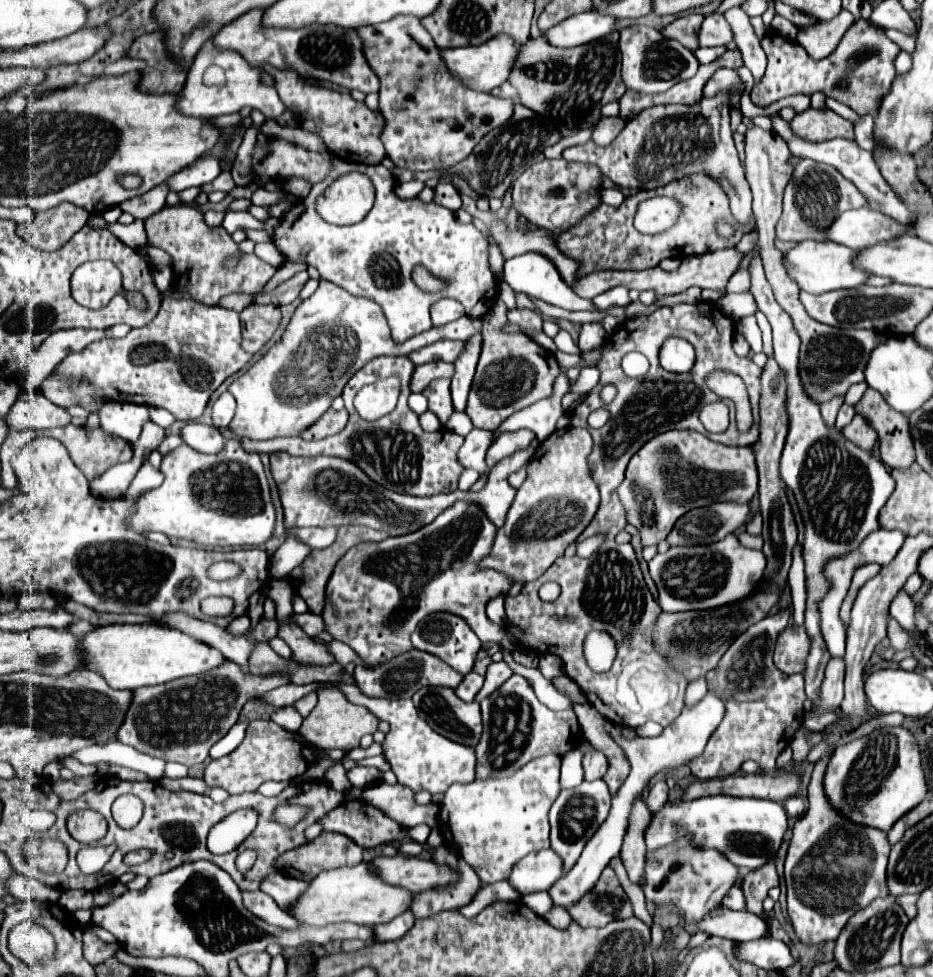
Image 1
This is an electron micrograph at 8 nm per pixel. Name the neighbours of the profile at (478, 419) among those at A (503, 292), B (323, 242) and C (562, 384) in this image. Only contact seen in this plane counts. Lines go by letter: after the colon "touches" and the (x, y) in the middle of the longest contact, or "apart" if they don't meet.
A: touches (502, 301)
B: touches (489, 307)
C: touches (532, 404)

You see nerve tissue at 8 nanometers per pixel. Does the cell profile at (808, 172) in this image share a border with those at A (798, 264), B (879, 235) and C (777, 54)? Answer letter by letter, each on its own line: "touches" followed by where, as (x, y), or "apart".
A: touches (808, 239)
B: touches (838, 217)
C: apart

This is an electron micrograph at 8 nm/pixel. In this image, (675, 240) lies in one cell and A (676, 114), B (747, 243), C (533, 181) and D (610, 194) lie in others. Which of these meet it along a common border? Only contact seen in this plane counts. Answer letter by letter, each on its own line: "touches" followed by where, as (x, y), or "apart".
A: touches (728, 200)
B: touches (740, 239)
C: touches (577, 221)
D: touches (611, 205)

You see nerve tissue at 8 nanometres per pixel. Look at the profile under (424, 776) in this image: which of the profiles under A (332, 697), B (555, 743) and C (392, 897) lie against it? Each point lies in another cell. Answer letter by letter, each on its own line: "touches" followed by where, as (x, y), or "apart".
A: touches (350, 701)
B: touches (475, 762)
C: apart

